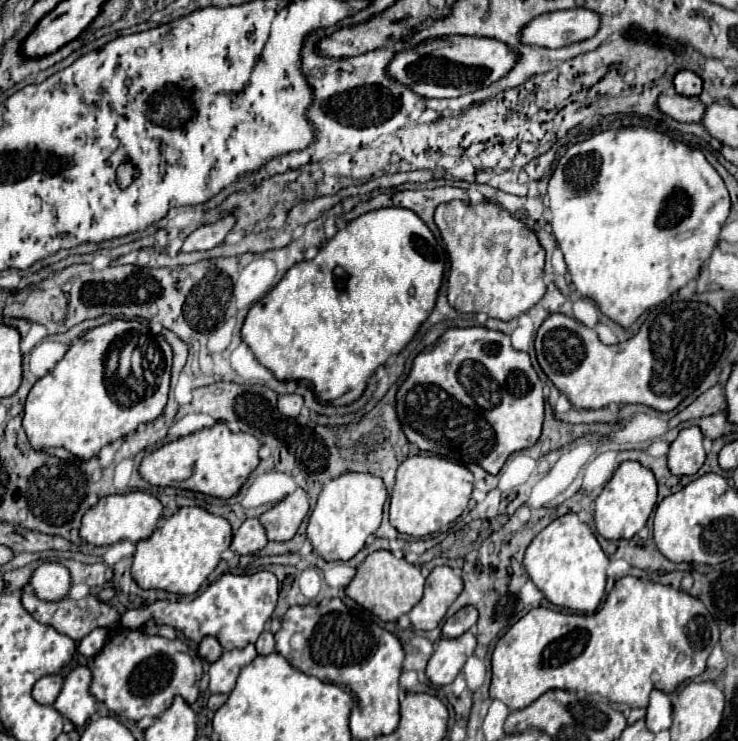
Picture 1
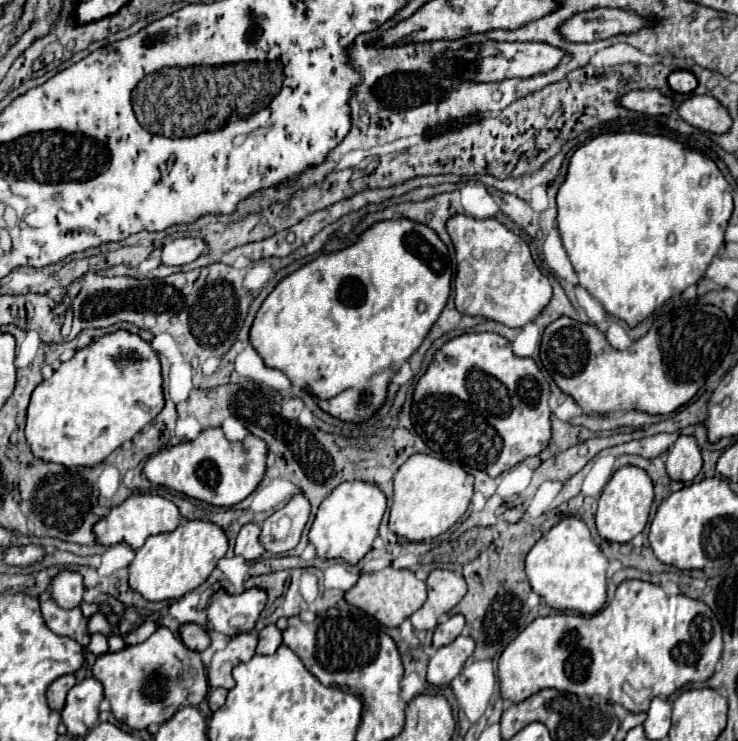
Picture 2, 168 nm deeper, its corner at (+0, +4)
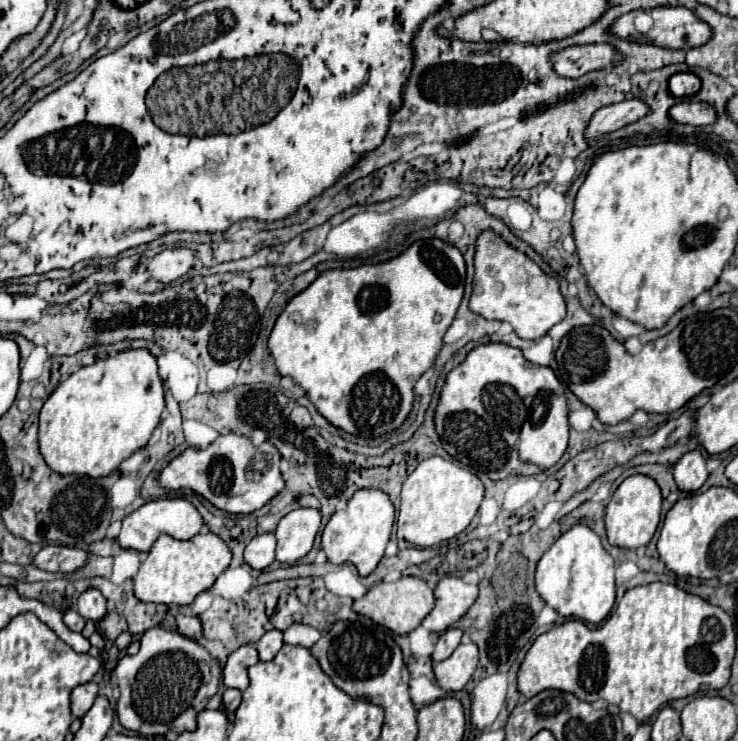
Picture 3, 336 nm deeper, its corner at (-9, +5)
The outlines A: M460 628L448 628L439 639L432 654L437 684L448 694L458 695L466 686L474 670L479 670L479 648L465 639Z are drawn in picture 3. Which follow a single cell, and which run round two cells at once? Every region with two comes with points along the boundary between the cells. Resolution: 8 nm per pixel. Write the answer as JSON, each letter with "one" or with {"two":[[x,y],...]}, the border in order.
{"A":{"two":[[464,638],[447,657],[434,663]]}}

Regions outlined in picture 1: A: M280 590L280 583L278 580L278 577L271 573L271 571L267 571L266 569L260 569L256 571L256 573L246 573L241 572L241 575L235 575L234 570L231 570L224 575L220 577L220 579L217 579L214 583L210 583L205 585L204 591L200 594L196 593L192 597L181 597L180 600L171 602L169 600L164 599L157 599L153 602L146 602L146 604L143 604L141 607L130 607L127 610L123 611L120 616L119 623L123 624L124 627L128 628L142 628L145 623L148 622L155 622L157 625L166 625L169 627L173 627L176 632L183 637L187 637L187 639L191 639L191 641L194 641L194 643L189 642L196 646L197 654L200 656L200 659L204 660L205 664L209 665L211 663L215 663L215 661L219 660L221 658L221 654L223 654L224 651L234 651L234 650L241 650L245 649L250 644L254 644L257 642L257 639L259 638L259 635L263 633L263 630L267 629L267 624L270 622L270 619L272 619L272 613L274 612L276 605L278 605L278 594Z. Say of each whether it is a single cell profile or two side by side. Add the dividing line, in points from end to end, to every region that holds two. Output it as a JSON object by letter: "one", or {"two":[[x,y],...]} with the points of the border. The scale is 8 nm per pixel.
{"A":{"two":[[195,645],[205,636],[210,635],[224,650]]}}

